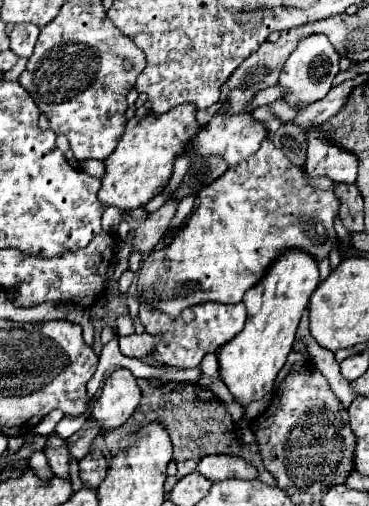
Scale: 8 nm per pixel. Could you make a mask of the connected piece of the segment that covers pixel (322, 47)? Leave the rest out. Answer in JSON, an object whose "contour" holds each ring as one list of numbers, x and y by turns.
{"contour":[[307,35,303,37,297,47,293,49,293,53,289,55,289,59,285,61,281,75,279,75,279,83,287,89,285,99,291,105,303,105,303,103,313,103,317,99,323,99,333,83,333,77,339,71,339,55,335,51,335,47,331,47,329,39,325,35]]}

